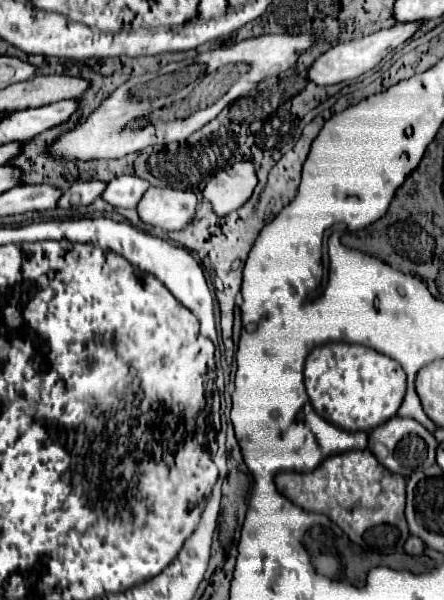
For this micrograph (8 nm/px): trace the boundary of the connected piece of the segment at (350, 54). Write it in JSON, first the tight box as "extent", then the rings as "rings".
{"extent":[309,21,425,85],"rings":[[[411,21],[411,23],[395,23],[393,27],[389,29],[381,29],[373,35],[367,35],[367,37],[361,37],[361,39],[355,39],[351,43],[341,43],[341,45],[335,45],[333,49],[329,49],[325,55],[321,55],[313,67],[309,69],[309,79],[315,81],[317,85],[333,85],[333,83],[341,83],[341,81],[349,81],[349,79],[355,79],[359,75],[363,75],[365,71],[373,69],[387,53],[391,53],[395,47],[403,45],[405,41],[409,41],[423,25],[425,21]]]}

